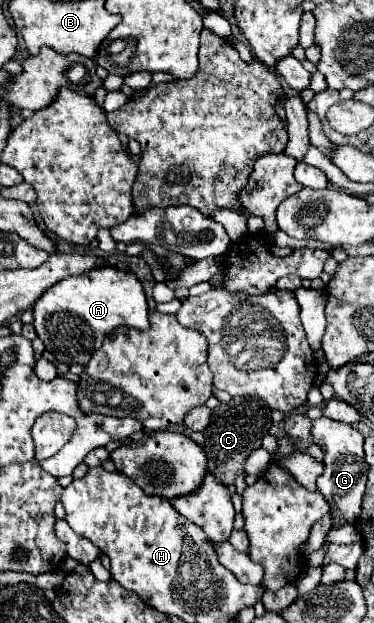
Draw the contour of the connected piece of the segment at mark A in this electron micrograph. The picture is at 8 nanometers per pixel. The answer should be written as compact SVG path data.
M103 266L101 270L89 270L81 276L71 276L59 280L51 286L39 302L35 302L33 326L37 336L43 340L45 350L49 350L57 362L87 364L91 354L103 344L105 334L119 326L131 326L139 330L149 328L147 320L147 298L141 282L131 270L117 270L113 266Z

